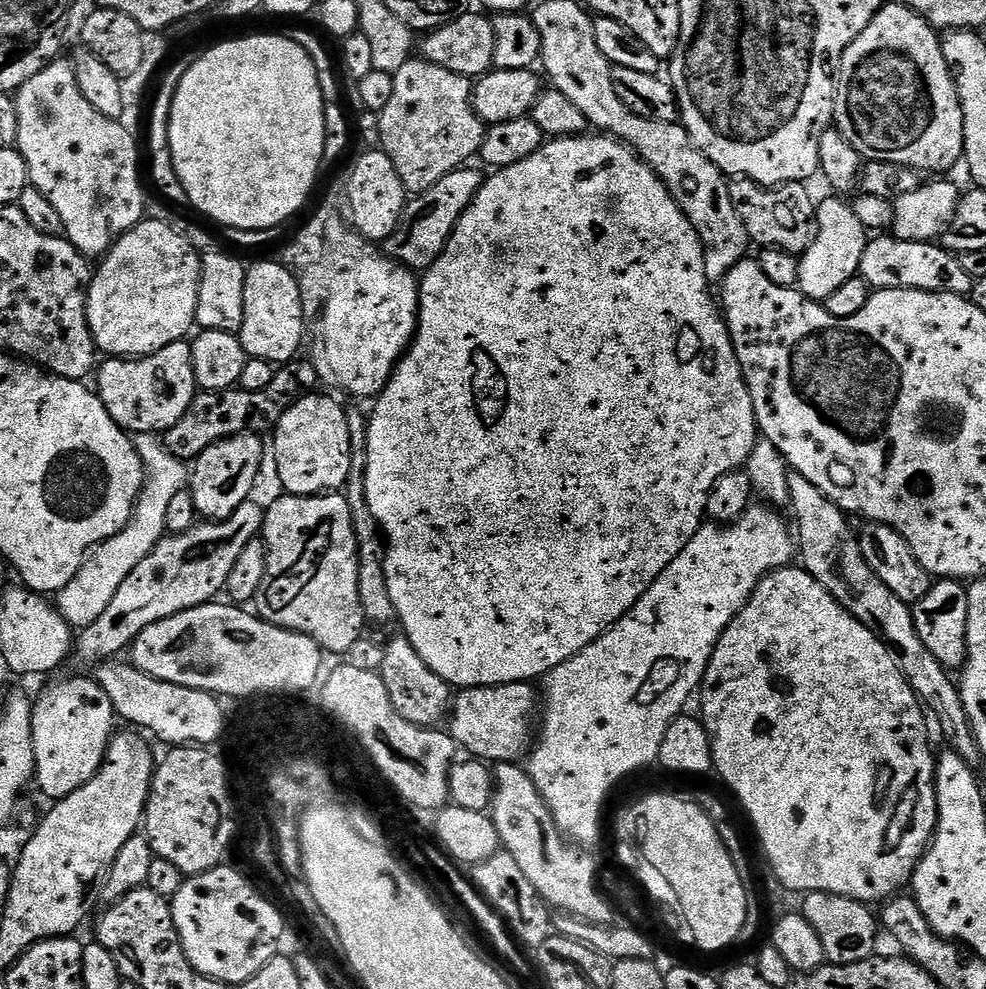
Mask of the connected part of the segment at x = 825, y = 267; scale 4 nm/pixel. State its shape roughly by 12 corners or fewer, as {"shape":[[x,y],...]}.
{"shape":[[847,199],[820,200],[799,289],[822,302],[857,279],[870,232]]}

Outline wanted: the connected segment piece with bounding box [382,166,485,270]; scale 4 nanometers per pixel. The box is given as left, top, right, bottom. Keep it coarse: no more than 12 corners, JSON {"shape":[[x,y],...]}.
{"shape":[[472,167],[409,199],[383,255],[431,268],[484,185]]}

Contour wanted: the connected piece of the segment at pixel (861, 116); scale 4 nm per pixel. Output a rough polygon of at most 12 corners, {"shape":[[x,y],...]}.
{"shape":[[888,3],[844,51],[834,124],[865,161],[964,155],[937,29]]}

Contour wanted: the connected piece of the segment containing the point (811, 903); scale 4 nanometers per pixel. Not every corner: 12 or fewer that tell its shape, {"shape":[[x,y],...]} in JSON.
{"shape":[[807,893],[802,914],[827,963],[877,955],[878,916],[863,900]]}

